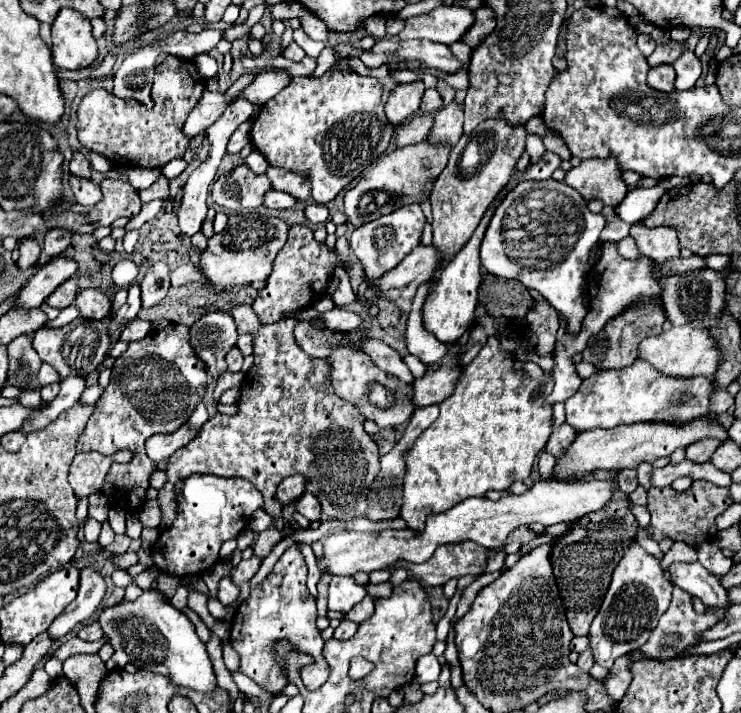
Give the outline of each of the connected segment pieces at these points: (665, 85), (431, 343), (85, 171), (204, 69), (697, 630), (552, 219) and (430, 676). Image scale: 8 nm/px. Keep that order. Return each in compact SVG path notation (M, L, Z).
M668 64L650 68L650 72L648 72L648 84L658 92L672 92L674 90L674 78L676 78L674 68Z
M428 281L421 284L412 300L412 309L408 314L406 328L407 349L410 354L420 358L424 364L434 364L448 354L448 346L438 342L422 326L421 309L428 293Z
M74 152L74 158L70 162L70 172L80 178L90 178L90 162L84 158L84 154Z
M200 54L200 56L196 56L196 68L198 68L198 72L204 76L204 78L214 78L216 76L216 60L212 58L212 56L208 56L208 54Z
M674 588L674 596L672 596L672 604L670 604L668 612L660 618L660 624L658 624L658 628L652 630L652 636L648 638L648 642L642 648L638 648L638 650L644 654L644 658L656 660L656 662L680 658L680 656L684 656L684 652L688 648L698 646L702 642L700 640L702 632L712 628L712 624L716 624L716 622L718 622L716 612L710 610L706 614L698 614L694 610L694 606L692 606L692 594L684 592L682 588Z
M524 180L512 188L488 224L482 240L482 266L500 278L516 278L526 288L538 290L566 320L566 334L576 336L588 314L584 294L588 256L606 226L602 214L588 210L586 200L568 184L548 180Z
M426 654L422 656L418 662L416 662L416 674L414 674L414 682L418 684L424 684L424 682L432 682L432 680L438 680L440 676L440 662L434 654Z

